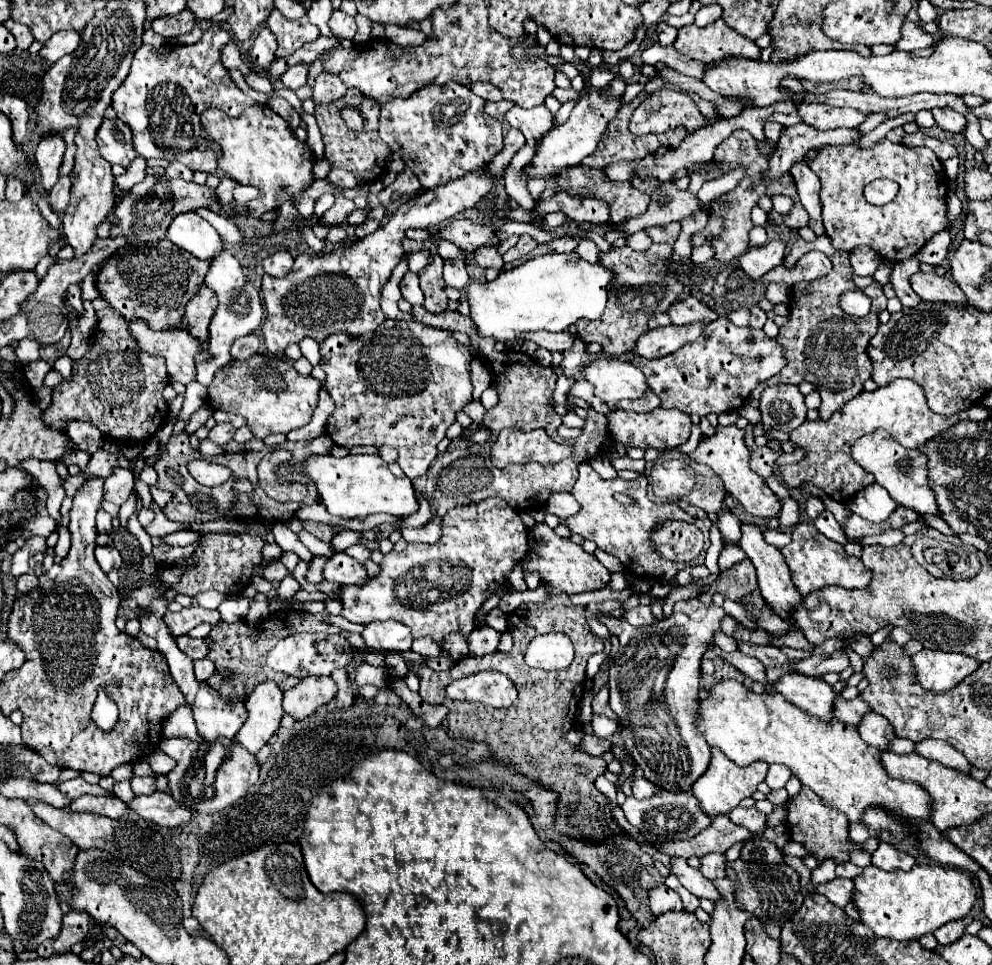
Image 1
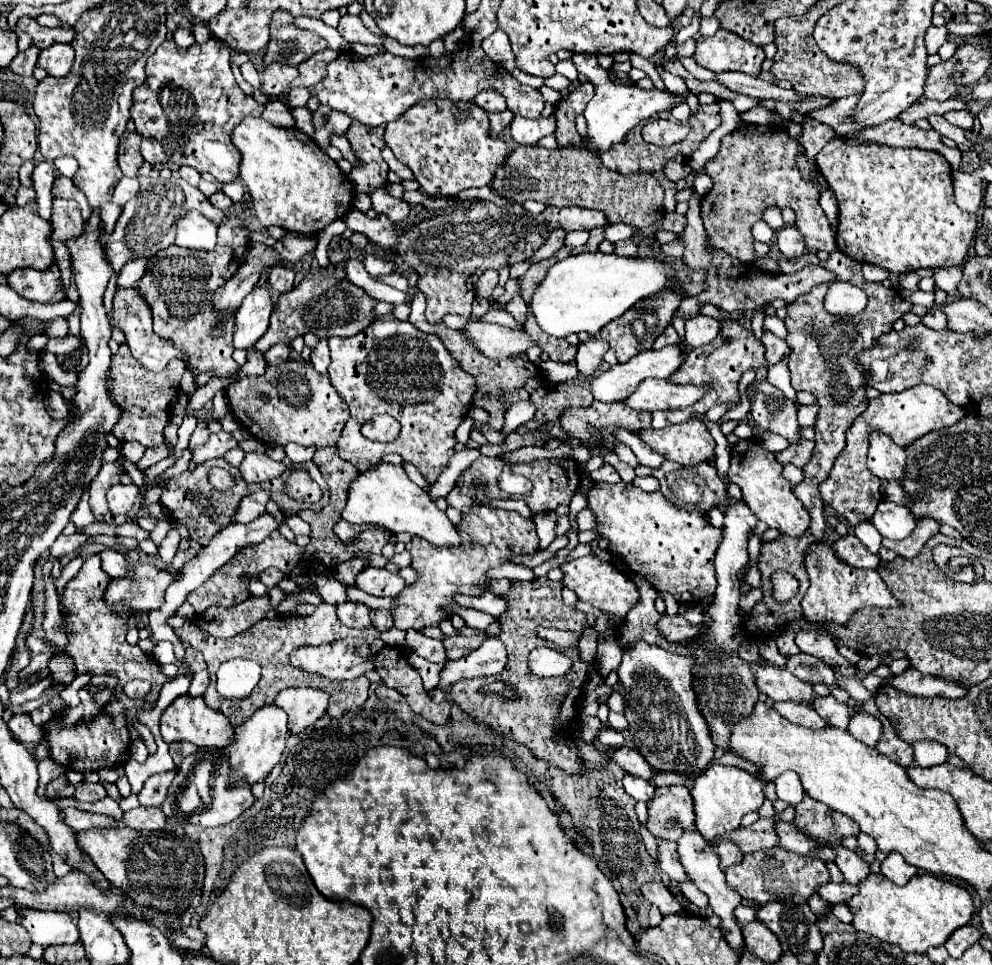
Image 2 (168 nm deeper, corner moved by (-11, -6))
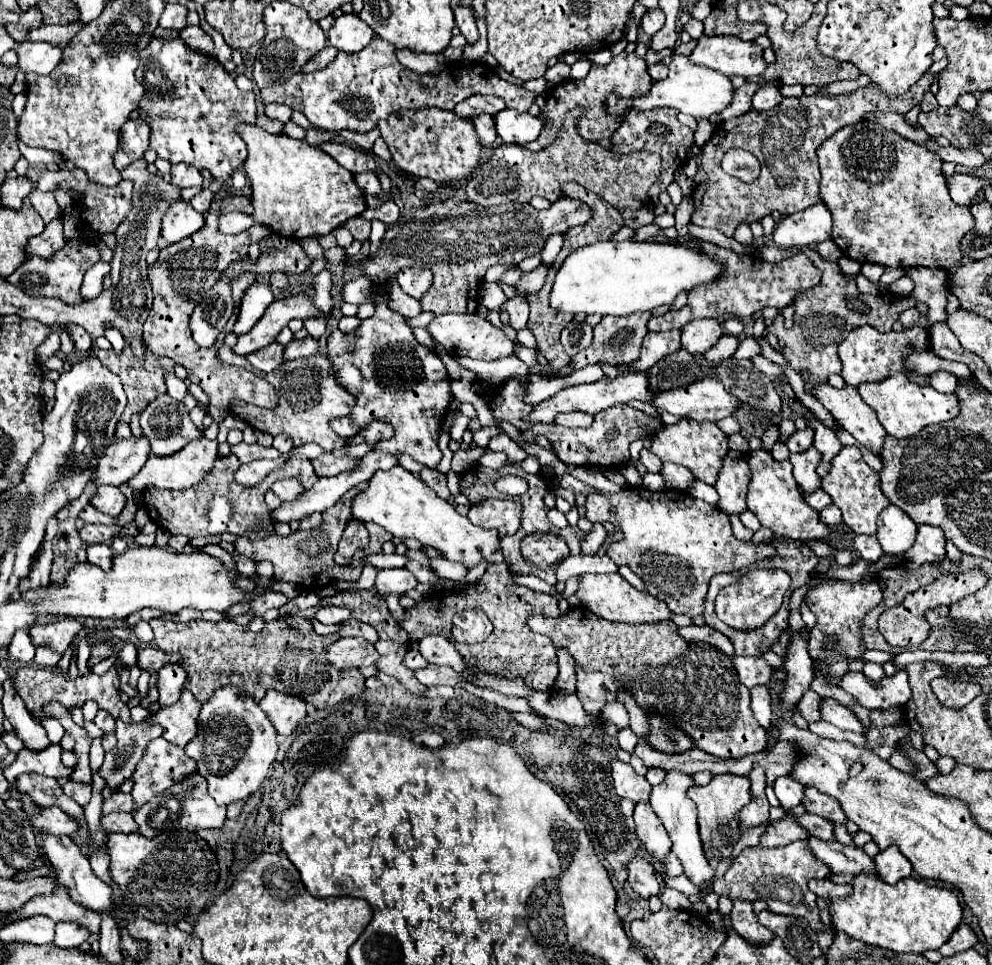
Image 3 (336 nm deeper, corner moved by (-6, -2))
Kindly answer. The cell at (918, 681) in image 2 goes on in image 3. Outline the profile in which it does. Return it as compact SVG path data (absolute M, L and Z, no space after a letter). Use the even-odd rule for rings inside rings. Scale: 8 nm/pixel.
M897 671L893 677L887 677L887 681L881 681L879 685L869 683L863 673L847 673L841 679L843 691L847 691L859 705L865 709L887 709L893 705L905 705L909 701L909 681L907 671Z

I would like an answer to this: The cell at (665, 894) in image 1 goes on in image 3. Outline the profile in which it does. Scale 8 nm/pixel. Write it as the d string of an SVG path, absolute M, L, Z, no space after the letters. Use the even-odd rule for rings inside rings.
M635 855L635 859L631 859L627 869L629 869L629 883L635 889L635 893L639 893L643 899L659 895L661 883L657 879L657 873L643 855Z

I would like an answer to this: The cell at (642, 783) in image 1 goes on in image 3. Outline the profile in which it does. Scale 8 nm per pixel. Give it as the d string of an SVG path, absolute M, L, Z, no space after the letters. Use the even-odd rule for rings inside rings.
M615 759L611 765L611 773L613 773L617 795L631 799L635 803L649 799L651 785L647 783L645 777L637 775L629 763L621 763L619 759Z

